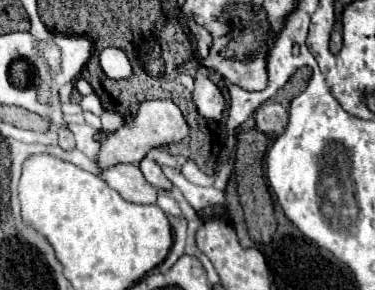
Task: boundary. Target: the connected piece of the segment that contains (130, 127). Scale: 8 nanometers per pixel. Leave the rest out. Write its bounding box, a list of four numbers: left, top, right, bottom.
[97,100,189,168]

